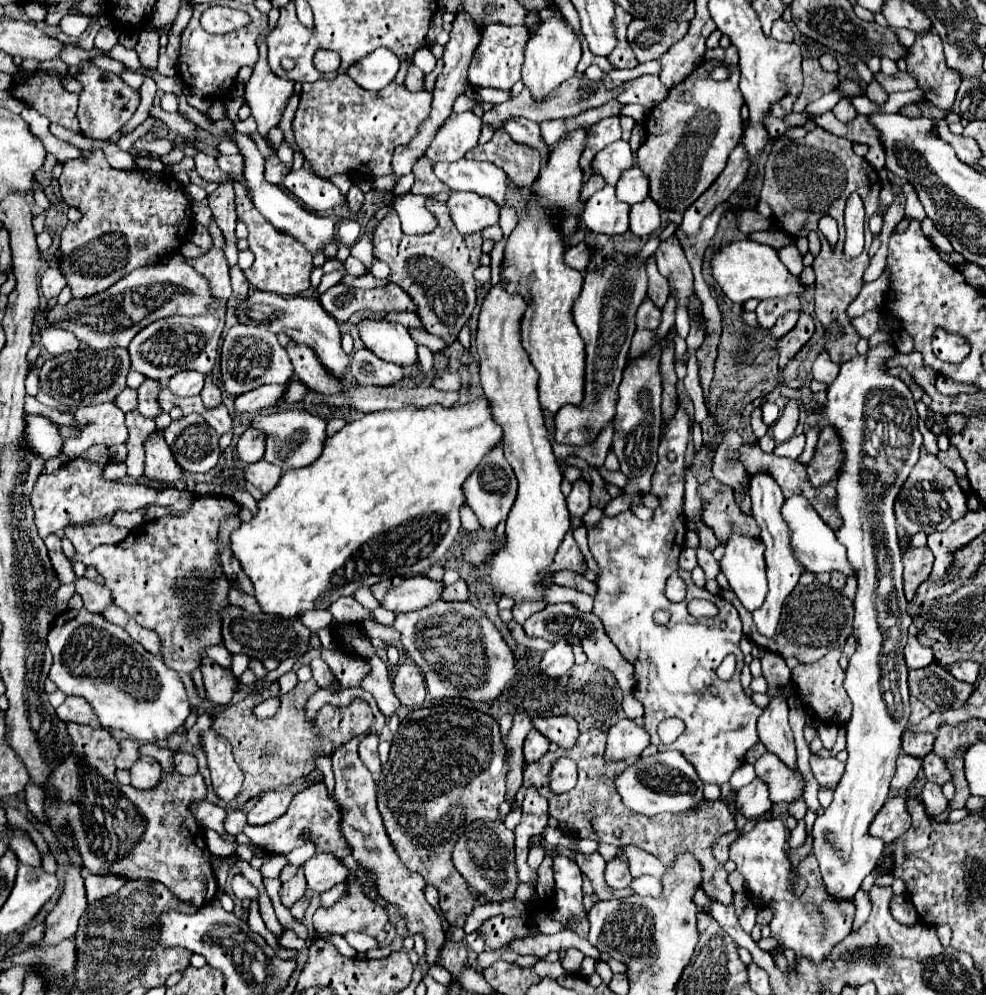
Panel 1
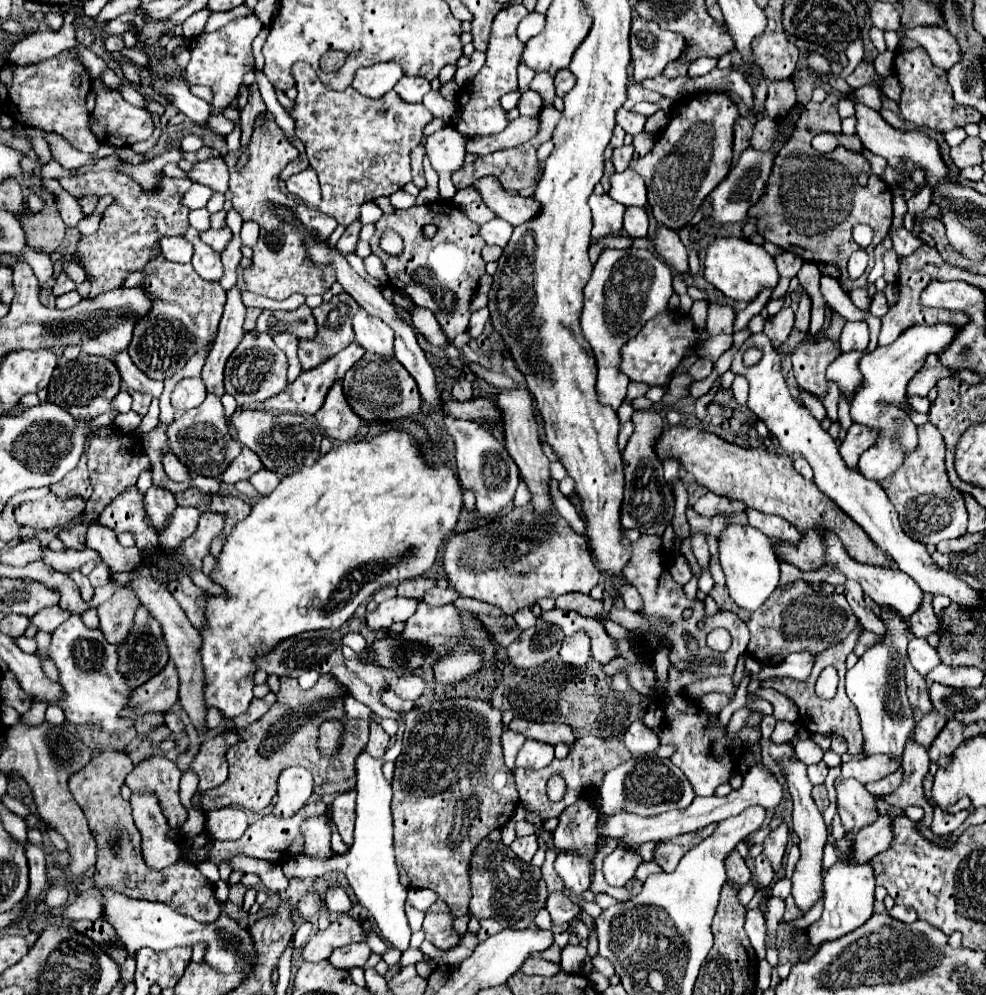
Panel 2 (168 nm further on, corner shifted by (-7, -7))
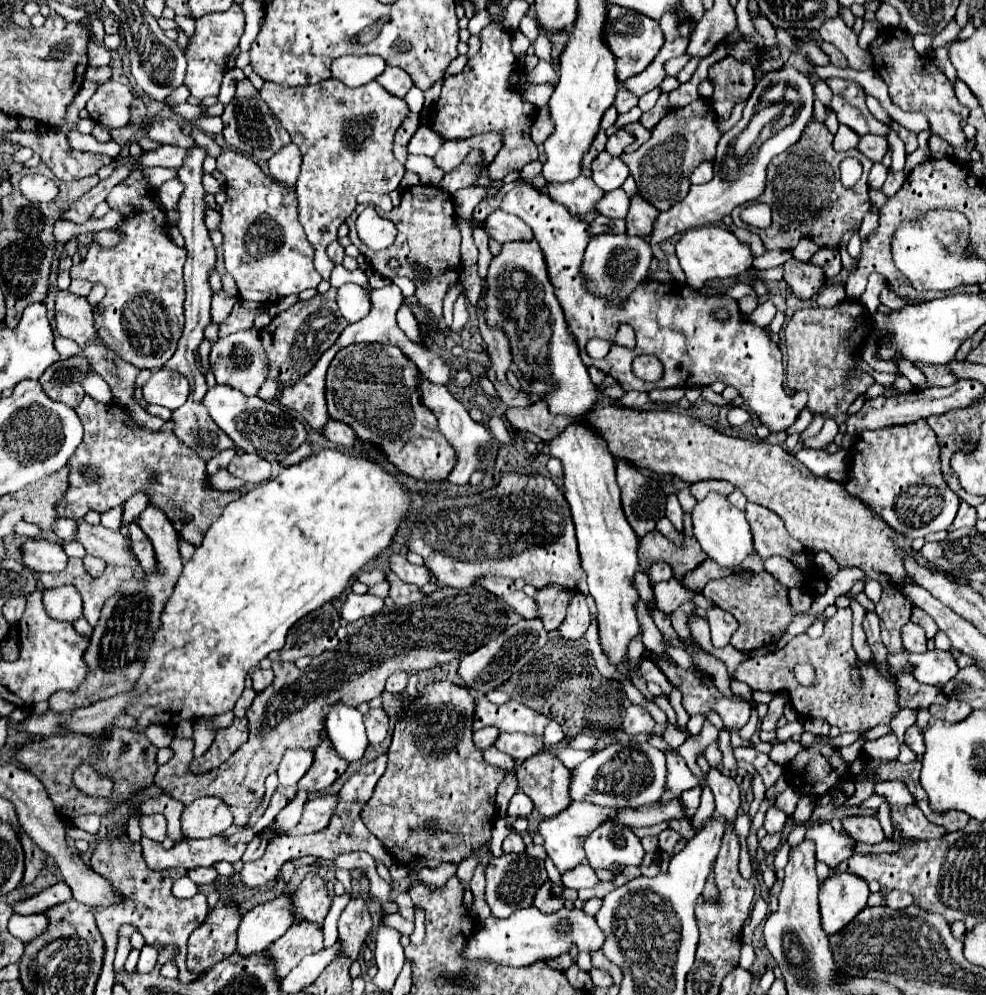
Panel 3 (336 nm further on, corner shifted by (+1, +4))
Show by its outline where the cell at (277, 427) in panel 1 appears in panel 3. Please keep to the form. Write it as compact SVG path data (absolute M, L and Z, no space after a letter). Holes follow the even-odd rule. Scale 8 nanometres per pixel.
M216 385L204 397L204 405L216 425L236 443L244 453L256 453L270 463L280 463L286 455L296 451L306 441L306 427L294 415L278 409L276 403L260 397L246 397L228 385Z

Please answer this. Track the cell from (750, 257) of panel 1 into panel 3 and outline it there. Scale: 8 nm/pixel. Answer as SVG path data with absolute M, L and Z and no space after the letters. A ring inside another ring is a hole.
M718 225L690 229L688 233L684 233L676 245L676 255L686 273L686 283L694 289L702 289L706 279L716 279L716 277L724 279L724 277L746 273L754 261L750 247L738 241L738 237L732 231Z

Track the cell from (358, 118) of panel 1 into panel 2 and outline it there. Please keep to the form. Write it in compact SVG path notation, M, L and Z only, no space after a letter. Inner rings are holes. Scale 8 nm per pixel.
M294 64L298 96L290 116L296 124L296 136L304 142L310 166L320 180L322 202L318 212L336 218L338 224L350 226L360 218L360 206L380 196L392 196L412 180L410 152L422 140L422 128L432 114L422 104L404 102L394 90L372 100L354 88L342 92L320 84L310 64Z

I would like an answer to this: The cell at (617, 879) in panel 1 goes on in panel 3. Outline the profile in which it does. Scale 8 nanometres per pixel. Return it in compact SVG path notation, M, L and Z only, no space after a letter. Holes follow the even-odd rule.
M608 821L608 825L600 825L588 843L584 843L586 857L594 869L608 869L612 865L640 865L644 857L644 849L640 839L632 829L624 829L624 825L616 825Z

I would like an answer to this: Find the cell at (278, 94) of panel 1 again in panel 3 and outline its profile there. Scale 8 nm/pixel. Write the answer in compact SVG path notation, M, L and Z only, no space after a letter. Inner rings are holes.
M224 149L218 157L218 171L226 177L228 201L222 205L220 233L224 235L224 263L234 277L240 297L246 301L274 303L290 293L318 287L320 273L314 267L314 249L298 221L294 189L274 183L262 169L240 151Z

